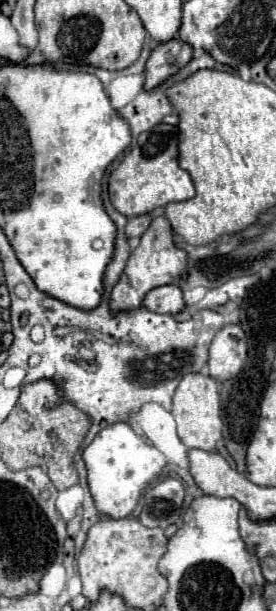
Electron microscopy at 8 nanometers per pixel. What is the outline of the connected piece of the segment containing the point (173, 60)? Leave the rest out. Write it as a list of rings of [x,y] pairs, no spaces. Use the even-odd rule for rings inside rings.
[[[171,39],[167,43],[157,43],[145,65],[145,89],[153,89],[167,77],[175,75],[183,65],[187,65],[187,61],[191,61],[191,57],[193,49],[185,41]]]

